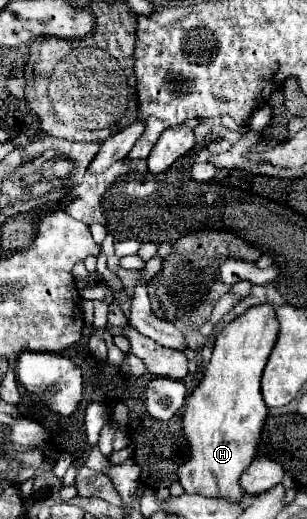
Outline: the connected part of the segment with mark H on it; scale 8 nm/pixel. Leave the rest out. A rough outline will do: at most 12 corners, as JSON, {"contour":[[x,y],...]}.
{"contour":[[271,302],[217,334],[189,394],[185,492],[241,498],[267,418]]}

